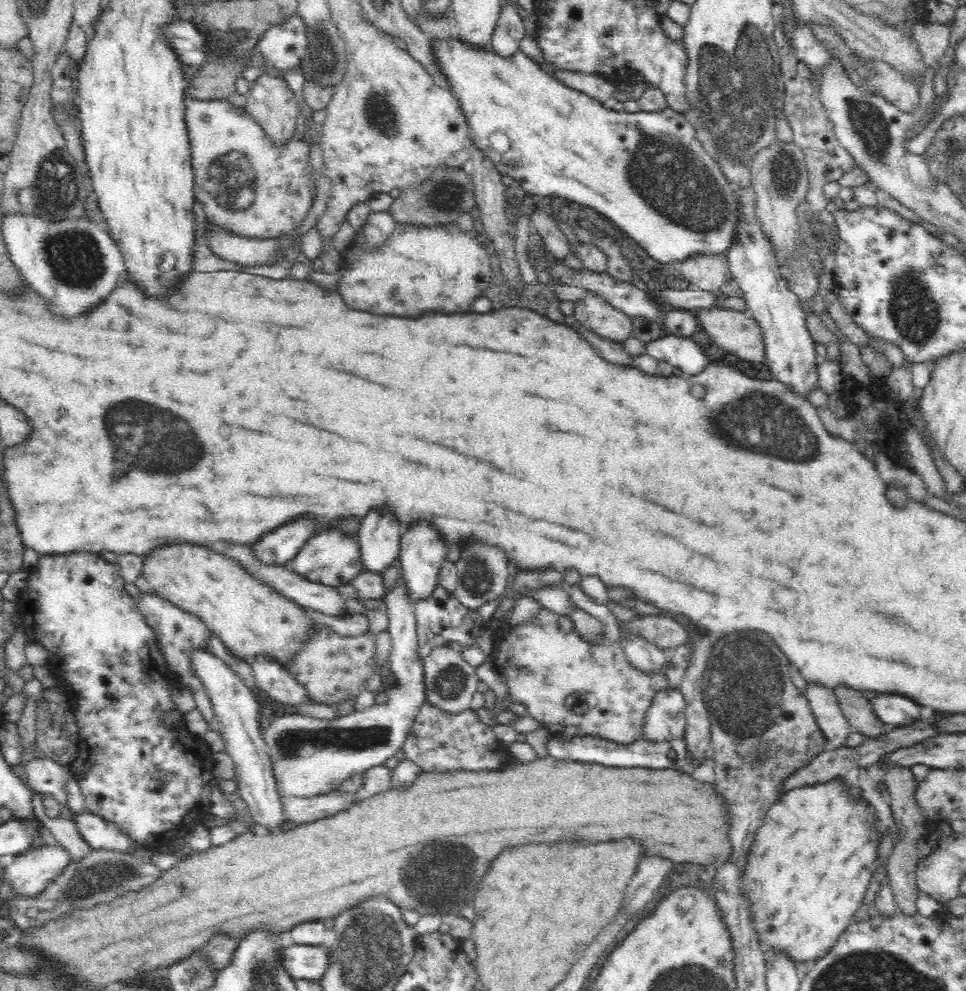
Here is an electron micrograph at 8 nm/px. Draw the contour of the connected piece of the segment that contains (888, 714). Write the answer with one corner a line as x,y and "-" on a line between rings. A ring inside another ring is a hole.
882,693
873,700
876,714
890,728
907,727
916,722
923,711
923,704
900,694

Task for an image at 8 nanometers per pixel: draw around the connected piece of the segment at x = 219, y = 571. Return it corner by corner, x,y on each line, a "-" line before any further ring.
174,541
153,547
143,556
142,580
145,580
154,595
166,598
174,605
200,615
216,632
226,648
237,656
249,661
252,655
265,652
276,656
282,664
291,658
308,636
313,622
299,605
280,594
275,594
256,577
252,577
240,564
222,556
217,550
208,550
203,545
186,541

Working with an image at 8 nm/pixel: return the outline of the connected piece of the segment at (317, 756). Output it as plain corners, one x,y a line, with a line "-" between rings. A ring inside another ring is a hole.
403,572
398,574
392,590
386,592
383,604
388,617
387,630
391,634
389,659
395,676
395,684
387,691
388,702
384,705
374,703
369,708
331,721
286,713
263,731
273,756
273,773
283,783
286,795
311,797
326,792
352,772
365,772
373,766
384,765
408,741
406,730
424,700
424,675
423,664
416,655
415,600

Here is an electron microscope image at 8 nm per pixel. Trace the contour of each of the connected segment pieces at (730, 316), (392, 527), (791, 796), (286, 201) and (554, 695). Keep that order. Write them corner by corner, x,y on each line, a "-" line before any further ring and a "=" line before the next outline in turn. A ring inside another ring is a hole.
719,306
710,308
698,308
693,311
700,319
704,331
717,343
720,348
734,358
751,361
753,363
764,362
769,364
767,359
766,335
762,331
760,323
748,312
741,312
735,309
727,309
=
384,506
382,510
372,508
368,516
362,518
358,536
367,569
381,573
399,557
401,526
400,518
390,510
390,506
=
840,774
826,782
800,784
783,790
768,809
748,857
743,889
752,901
761,943
768,949
783,948
798,963
816,960
837,943
841,933
849,927
850,918
861,908
877,868
882,822
874,805
857,790
=
188,96
186,107
194,175
193,195
202,200
207,218
232,232
256,238
276,238
303,228
314,202
308,145
298,135
282,140
282,143
276,142
250,117
246,108
233,106
226,98
203,101
=
542,606
542,608
538,608
538,612
532,616
532,618
526,618
526,620
522,620
522,624
515,625
510,630
509,633
496,633
495,638
495,646
492,651
492,656
494,657
494,662
496,668
502,671
504,676
507,678
507,687
508,694
505,696
504,700
501,702
496,702
493,706
483,706
474,711
474,715
476,715
476,721
478,723
484,725
484,727
493,728
498,722
498,717
503,715
506,711
512,710
512,704
516,702
517,704
524,704
526,706
529,714
539,723
541,724
562,724
564,727
568,725
575,725
579,727
578,734
582,735
600,735
606,737
610,741
617,742
619,745
629,745
634,741
638,741
638,736
640,736
640,726
642,726
642,720
644,720
644,714
646,714
646,708
650,706
650,700
656,691
660,690
660,688
664,688
667,686
667,679
664,674
660,673
657,675
648,675
644,672
640,672
640,670
632,669
632,666
627,662
625,658
625,652
620,645
616,645
616,643
612,643
608,640
605,640
603,645
592,645
586,642
586,639
582,639
582,636
578,634
582,630
574,624
574,620
570,618
570,616
559,615
556,612
552,612
548,610
546,607

